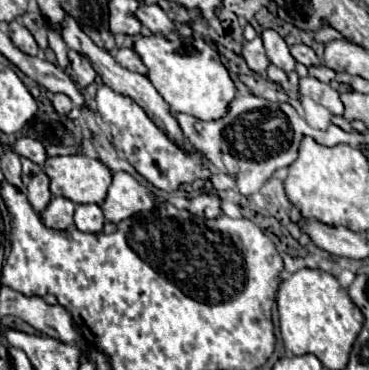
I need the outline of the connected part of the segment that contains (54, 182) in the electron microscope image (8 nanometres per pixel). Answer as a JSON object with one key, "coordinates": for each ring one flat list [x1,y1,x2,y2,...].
{"coordinates":[[81,154,49,158,49,162,45,164,43,170,51,178,51,194,65,196,65,198,73,200,75,204,103,204,107,198,111,180,113,180,113,172,101,160,93,160,93,158,87,158]]}

